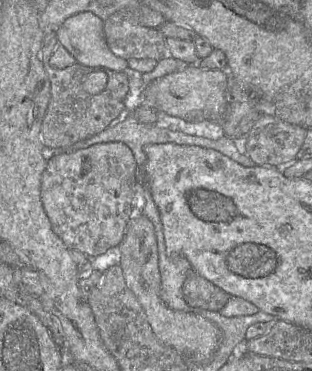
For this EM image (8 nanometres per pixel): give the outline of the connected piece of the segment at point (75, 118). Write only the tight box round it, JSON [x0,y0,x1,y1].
[41,30,132,149]

